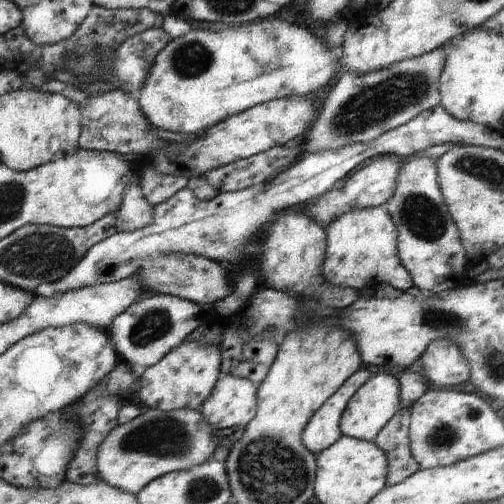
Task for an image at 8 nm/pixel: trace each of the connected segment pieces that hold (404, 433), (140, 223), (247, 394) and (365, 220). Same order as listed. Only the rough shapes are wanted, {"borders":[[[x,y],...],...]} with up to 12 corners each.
{"borders":[[[409,407],[373,440],[386,456],[386,488],[421,469],[410,450]],[[130,182],[116,211],[118,233],[142,230],[154,207]],[[221,374],[199,411],[214,429],[242,430],[257,390]],[[384,206],[349,210],[325,231],[322,274],[359,290],[414,286]]]}

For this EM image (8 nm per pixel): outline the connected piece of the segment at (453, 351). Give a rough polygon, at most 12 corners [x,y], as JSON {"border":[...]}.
{"border":[[450,338],[432,340],[421,358],[433,388],[470,378],[468,360]]}

